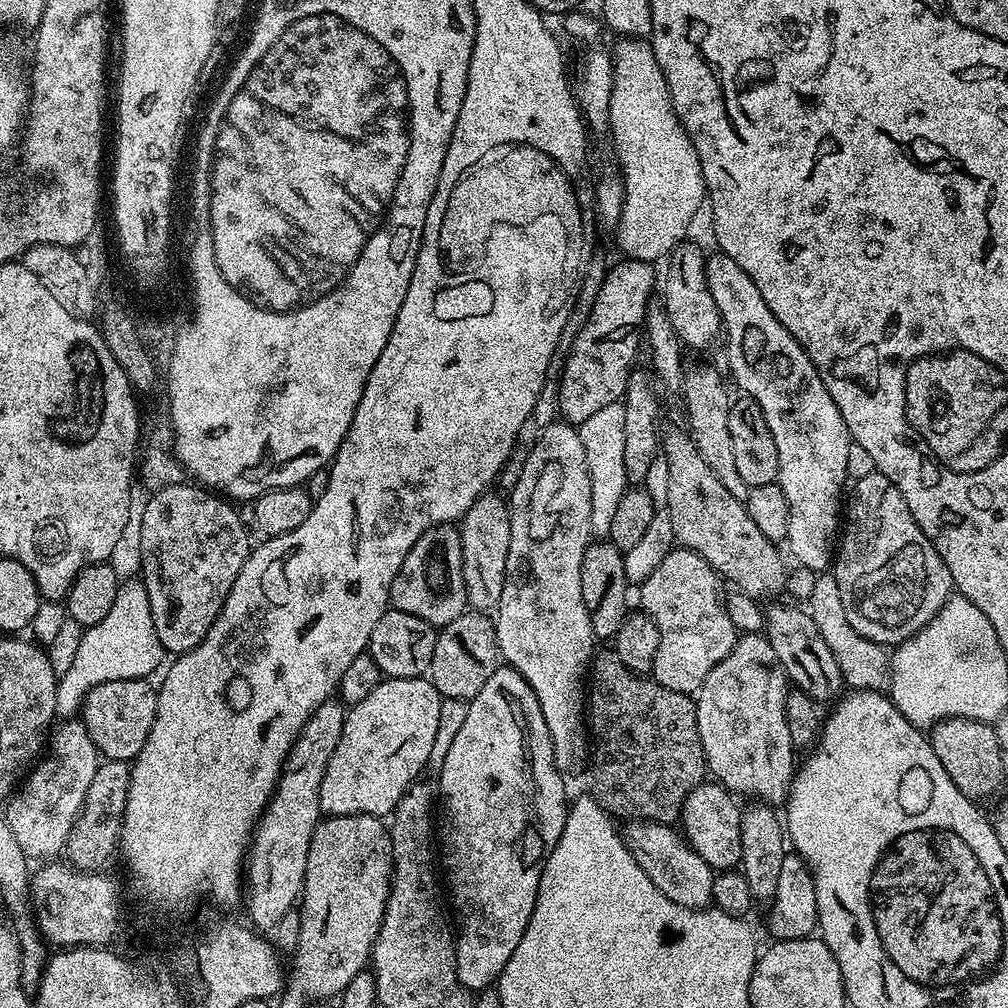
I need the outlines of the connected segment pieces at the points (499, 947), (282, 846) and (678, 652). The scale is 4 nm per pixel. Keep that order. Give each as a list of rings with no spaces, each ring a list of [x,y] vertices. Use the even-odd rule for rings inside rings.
[[[497,666],[494,674],[486,678],[486,686],[478,690],[478,694],[472,700],[467,701],[466,719],[455,735],[450,750],[447,751],[445,761],[438,773],[438,796],[444,799],[444,868],[448,871],[448,888],[452,891],[452,904],[456,907],[456,916],[460,919],[460,932],[455,933],[456,938],[456,973],[460,979],[460,985],[469,990],[476,988],[488,988],[497,983],[506,970],[506,962],[510,962],[510,954],[518,942],[522,942],[522,934],[526,934],[526,926],[530,922],[530,914],[534,914],[534,906],[538,898],[538,886],[542,882],[542,870],[544,864],[550,858],[554,846],[558,846],[558,838],[562,838],[562,830],[568,821],[569,797],[564,797],[565,777],[556,769],[556,759],[552,749],[550,730],[546,726],[546,718],[542,718],[542,710],[538,706],[538,698],[534,690],[518,674],[518,670],[507,666]]]
[[[330,698],[310,714],[306,726],[298,734],[294,746],[290,750],[288,759],[284,761],[284,768],[280,772],[280,780],[276,784],[270,802],[264,807],[256,829],[252,831],[252,843],[246,857],[246,883],[242,888],[242,904],[248,907],[248,916],[252,919],[251,927],[256,930],[271,930],[285,914],[293,911],[304,891],[304,875],[306,874],[306,858],[310,854],[310,838],[314,834],[317,824],[322,819],[320,811],[320,787],[322,778],[326,774],[326,766],[338,746],[338,738],[342,738],[345,705],[339,699]]]
[[[676,546],[670,554],[666,554],[666,558],[662,558],[658,570],[654,570],[654,574],[650,574],[650,578],[639,585],[639,607],[651,616],[660,631],[658,654],[654,658],[650,676],[666,686],[666,690],[689,694],[699,692],[706,674],[710,674],[710,670],[714,670],[714,666],[718,666],[718,662],[722,662],[722,658],[726,658],[726,654],[730,654],[730,650],[736,645],[738,633],[728,613],[725,593],[720,593],[720,584],[722,585],[721,577],[716,575],[706,558],[694,554],[689,548]]]

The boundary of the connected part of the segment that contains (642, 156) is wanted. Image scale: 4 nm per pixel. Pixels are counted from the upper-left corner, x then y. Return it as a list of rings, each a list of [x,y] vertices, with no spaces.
[[[620,38],[615,42],[616,49],[611,49],[610,52],[613,93],[610,94],[608,132],[612,136],[613,146],[616,147],[616,160],[620,163],[618,172],[624,181],[624,205],[614,232],[627,259],[656,262],[659,256],[667,257],[687,237],[684,235],[687,234],[700,203],[705,203],[706,200],[704,175],[698,150],[694,150],[694,142],[690,142],[674,110],[666,78],[654,58],[651,43],[644,38]]]

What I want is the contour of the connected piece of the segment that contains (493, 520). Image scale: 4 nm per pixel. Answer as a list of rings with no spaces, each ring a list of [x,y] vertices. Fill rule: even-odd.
[[[491,495],[479,496],[458,524],[462,538],[462,578],[466,582],[466,598],[476,610],[492,610],[500,603],[502,586],[506,582],[506,554],[510,554],[510,508],[505,497],[503,500],[500,496]]]

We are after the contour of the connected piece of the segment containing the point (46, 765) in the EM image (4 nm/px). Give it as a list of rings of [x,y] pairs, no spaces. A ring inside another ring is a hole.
[[[68,718],[61,724],[64,725],[61,728],[59,725],[51,733],[46,755],[25,775],[22,783],[6,801],[10,830],[14,830],[18,846],[22,846],[29,858],[56,858],[59,857],[56,856],[59,852],[61,855],[67,849],[70,830],[80,817],[80,811],[86,802],[86,790],[90,790],[90,781],[94,778],[94,770],[98,770],[102,763],[102,757],[97,752],[83,719]]]

